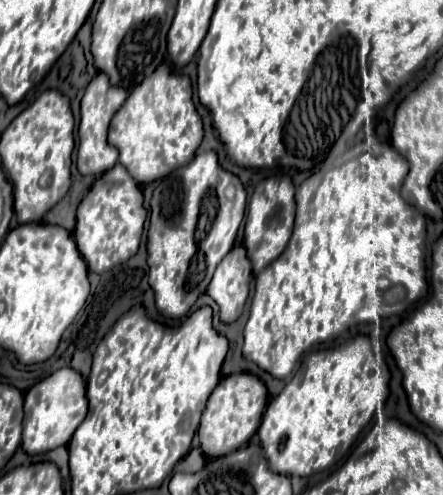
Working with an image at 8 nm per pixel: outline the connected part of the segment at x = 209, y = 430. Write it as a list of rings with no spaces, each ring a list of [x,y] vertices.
[[[232,373],[224,377],[218,387],[212,391],[206,409],[202,413],[198,437],[202,451],[210,457],[218,457],[224,453],[230,453],[242,445],[248,443],[248,439],[254,435],[254,431],[260,425],[264,407],[268,403],[268,391],[264,383],[252,375],[252,373]]]

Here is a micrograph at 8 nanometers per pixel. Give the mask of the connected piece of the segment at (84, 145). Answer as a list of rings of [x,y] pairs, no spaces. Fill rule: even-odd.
[[[98,73],[86,87],[84,97],[80,101],[80,125],[78,125],[78,171],[82,175],[102,175],[118,161],[118,151],[108,145],[106,133],[112,115],[126,101],[128,91],[122,87],[110,85],[106,73]]]

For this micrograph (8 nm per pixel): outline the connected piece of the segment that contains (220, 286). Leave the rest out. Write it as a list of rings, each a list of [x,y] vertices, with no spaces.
[[[234,245],[226,259],[218,263],[208,287],[208,295],[220,307],[222,321],[232,323],[240,317],[250,291],[250,279],[252,267],[246,257],[246,249],[242,245]]]

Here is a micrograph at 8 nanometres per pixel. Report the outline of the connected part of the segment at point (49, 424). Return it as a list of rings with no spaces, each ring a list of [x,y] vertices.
[[[62,367],[36,385],[32,385],[24,395],[24,423],[22,423],[22,449],[30,455],[50,451],[58,445],[66,445],[76,431],[76,427],[84,421],[88,411],[86,401],[86,381],[84,377],[70,369]]]

